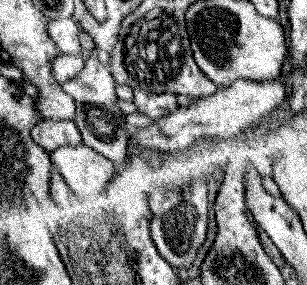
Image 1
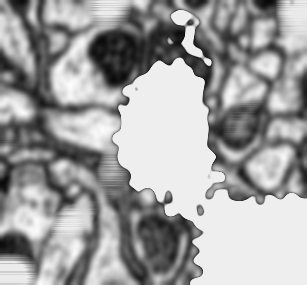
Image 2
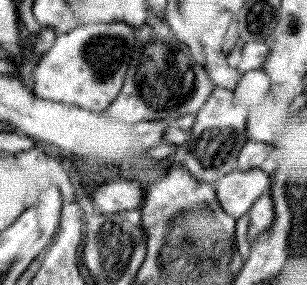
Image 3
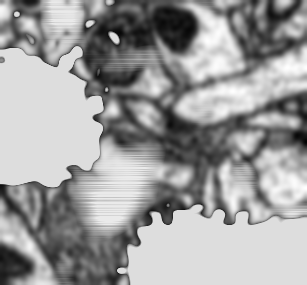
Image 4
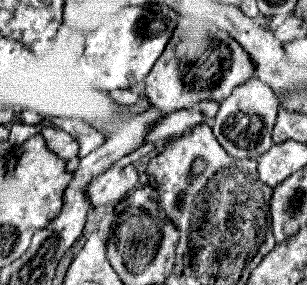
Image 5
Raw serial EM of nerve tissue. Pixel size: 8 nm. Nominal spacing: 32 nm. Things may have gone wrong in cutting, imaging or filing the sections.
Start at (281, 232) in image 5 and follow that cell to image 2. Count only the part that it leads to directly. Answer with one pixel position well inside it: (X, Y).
(296, 186)

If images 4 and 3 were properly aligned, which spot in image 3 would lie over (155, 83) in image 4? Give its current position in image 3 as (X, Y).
(128, 108)

